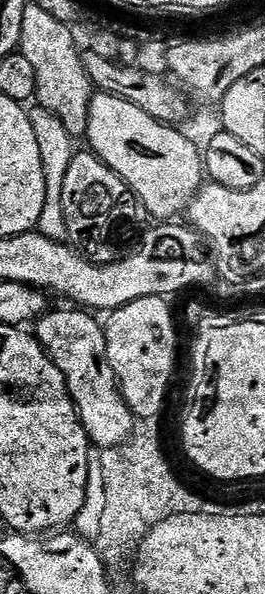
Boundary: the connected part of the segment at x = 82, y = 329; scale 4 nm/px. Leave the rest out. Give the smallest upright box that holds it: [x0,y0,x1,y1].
[35,307,135,450]

